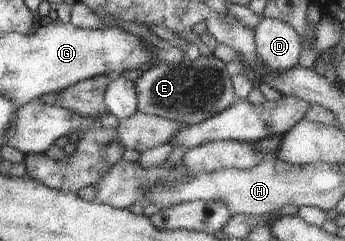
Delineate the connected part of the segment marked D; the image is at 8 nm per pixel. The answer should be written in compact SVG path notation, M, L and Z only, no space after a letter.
M274 18L261 19L255 27L254 42L259 65L267 73L287 73L297 67L304 50L294 27Z

